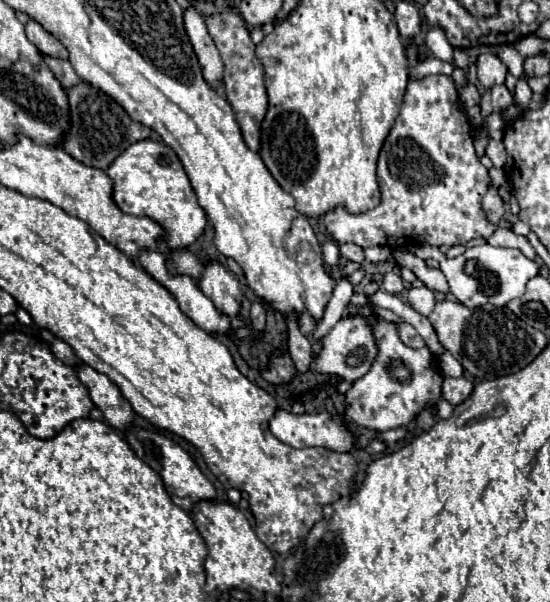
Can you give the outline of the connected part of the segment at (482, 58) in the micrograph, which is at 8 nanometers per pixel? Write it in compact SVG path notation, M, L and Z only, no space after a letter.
M480 54L476 66L478 66L478 80L484 88L492 88L494 84L504 84L504 76L508 70L496 54Z

